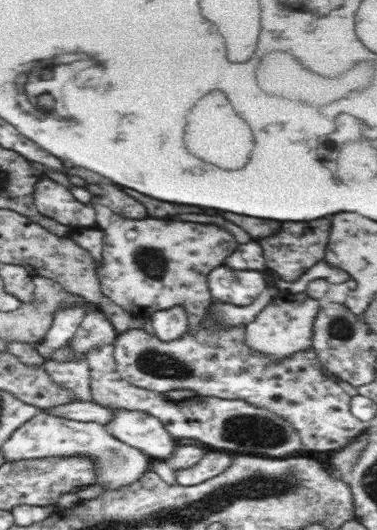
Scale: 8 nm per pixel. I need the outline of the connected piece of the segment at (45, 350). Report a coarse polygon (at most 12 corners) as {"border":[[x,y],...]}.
{"border":[[90,306],[54,312],[38,346],[46,360],[74,336]]}

